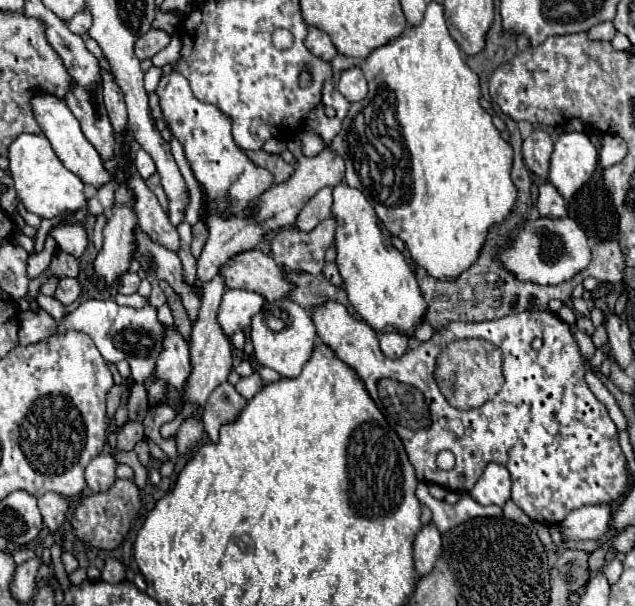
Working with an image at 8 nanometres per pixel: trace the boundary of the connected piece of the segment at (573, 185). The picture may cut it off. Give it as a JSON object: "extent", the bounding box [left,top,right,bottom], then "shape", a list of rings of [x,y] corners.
{"extent":[548,132,598,198],"shape":[[[566,132],[554,144],[548,180],[564,198],[570,198],[590,180],[596,166],[598,150],[592,140],[584,132]]]}

